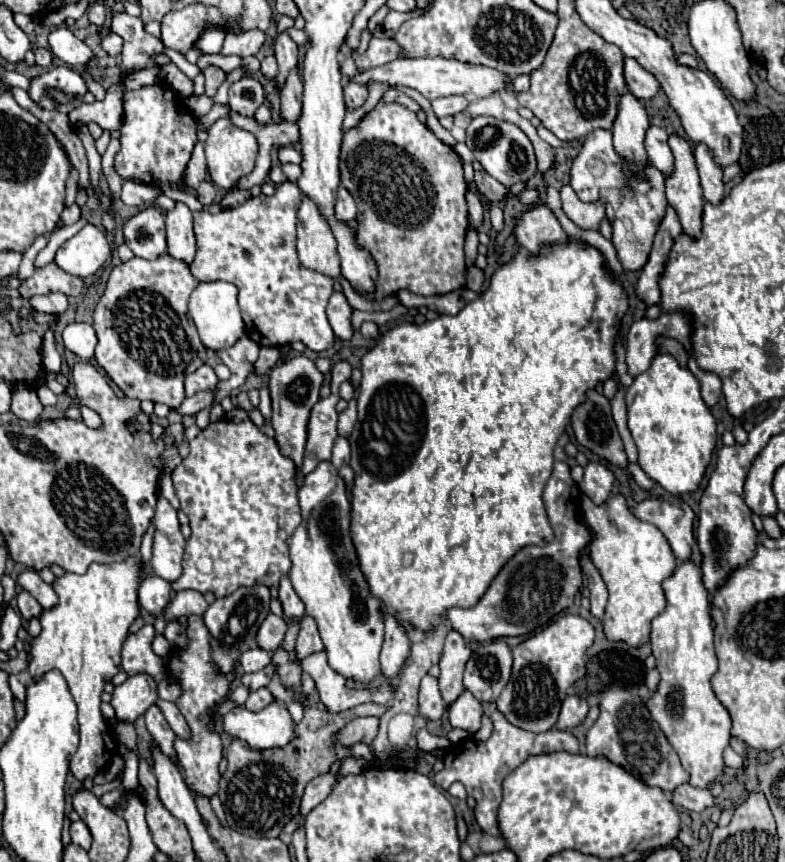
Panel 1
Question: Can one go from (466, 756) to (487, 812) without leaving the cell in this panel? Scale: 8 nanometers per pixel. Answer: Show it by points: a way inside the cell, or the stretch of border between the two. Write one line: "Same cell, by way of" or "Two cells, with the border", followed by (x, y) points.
Same cell, by way of (488, 785)

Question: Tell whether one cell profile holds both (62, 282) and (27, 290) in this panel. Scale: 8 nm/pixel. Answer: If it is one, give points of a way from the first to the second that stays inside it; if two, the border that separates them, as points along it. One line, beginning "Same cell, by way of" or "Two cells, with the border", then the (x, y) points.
Same cell, by way of (51, 282), (41, 288)

